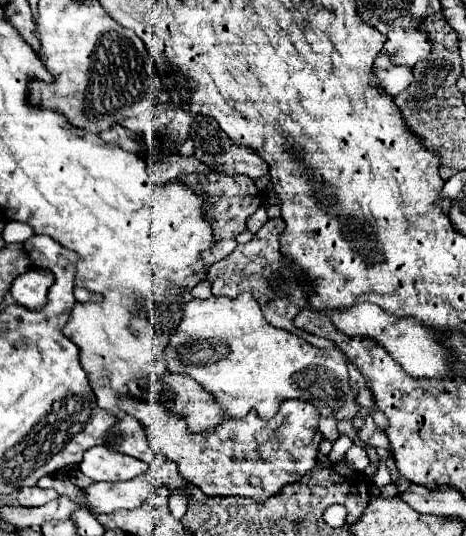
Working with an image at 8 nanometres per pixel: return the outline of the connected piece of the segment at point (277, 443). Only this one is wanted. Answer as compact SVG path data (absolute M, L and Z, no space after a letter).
M119 394L119 410L137 418L149 438L151 448L177 464L179 474L207 496L245 496L265 502L285 484L297 482L311 468L323 440L317 430L319 414L309 402L285 400L271 420L259 420L255 414L245 418L223 418L213 430L191 432L185 416L161 410L153 402L141 402L131 394Z

